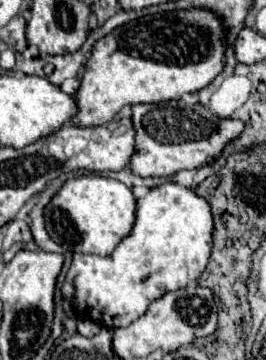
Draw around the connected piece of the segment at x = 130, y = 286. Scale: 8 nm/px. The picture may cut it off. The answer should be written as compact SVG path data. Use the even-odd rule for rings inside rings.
M164 183L152 187L146 197L136 201L136 223L132 233L114 249L108 257L96 257L86 253L74 253L66 281L76 287L76 315L90 317L92 321L102 321L106 327L116 329L130 325L134 319L142 317L150 303L162 299L170 291L184 289L188 283L196 281L208 265L212 253L214 219L210 203L196 195L194 189L186 189L178 183Z

